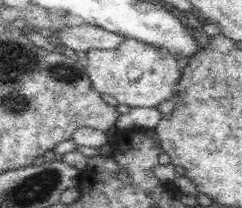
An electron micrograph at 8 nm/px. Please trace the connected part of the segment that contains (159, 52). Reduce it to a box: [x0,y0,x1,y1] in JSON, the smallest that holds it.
[84,39,183,108]

